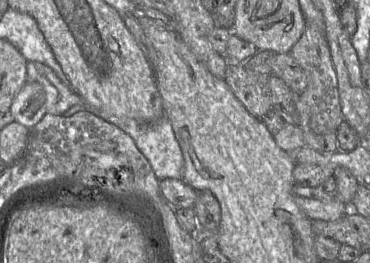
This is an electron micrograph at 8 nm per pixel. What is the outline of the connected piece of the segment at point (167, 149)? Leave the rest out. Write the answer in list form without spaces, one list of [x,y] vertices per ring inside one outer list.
[[[93,112],[129,134],[137,148],[149,161],[158,180],[183,180],[183,154],[171,122],[164,116],[153,123],[117,117],[105,112]]]

